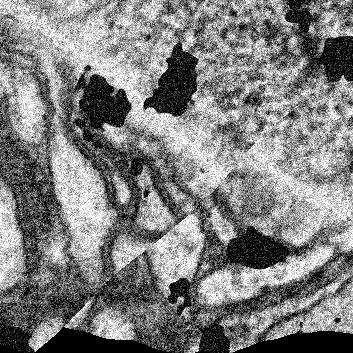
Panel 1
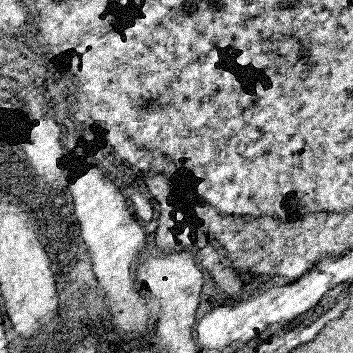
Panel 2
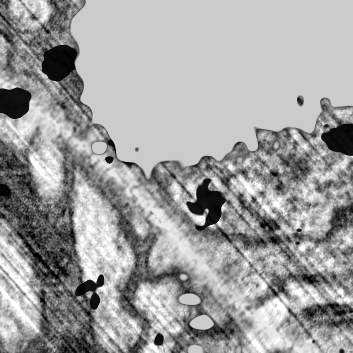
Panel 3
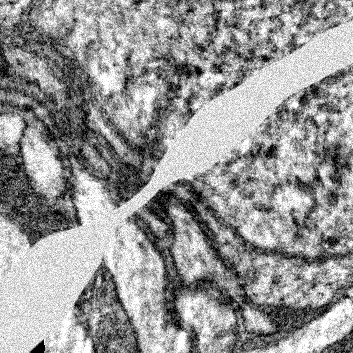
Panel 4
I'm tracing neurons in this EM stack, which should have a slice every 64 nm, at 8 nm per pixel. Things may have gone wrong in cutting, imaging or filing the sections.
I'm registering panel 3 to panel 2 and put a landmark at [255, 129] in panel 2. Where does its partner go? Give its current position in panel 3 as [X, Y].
[266, 151]

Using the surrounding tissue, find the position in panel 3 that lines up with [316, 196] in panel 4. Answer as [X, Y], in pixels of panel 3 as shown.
[267, 185]

